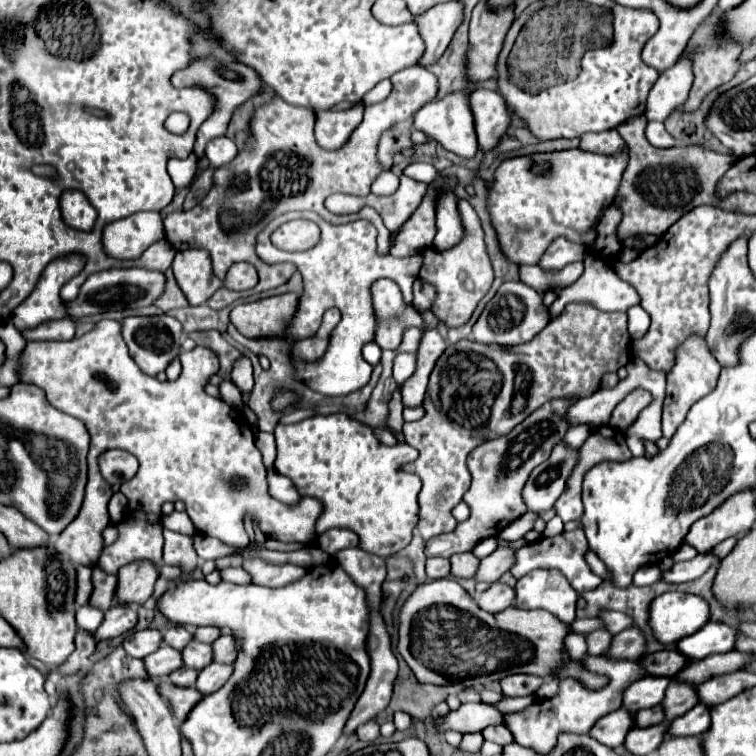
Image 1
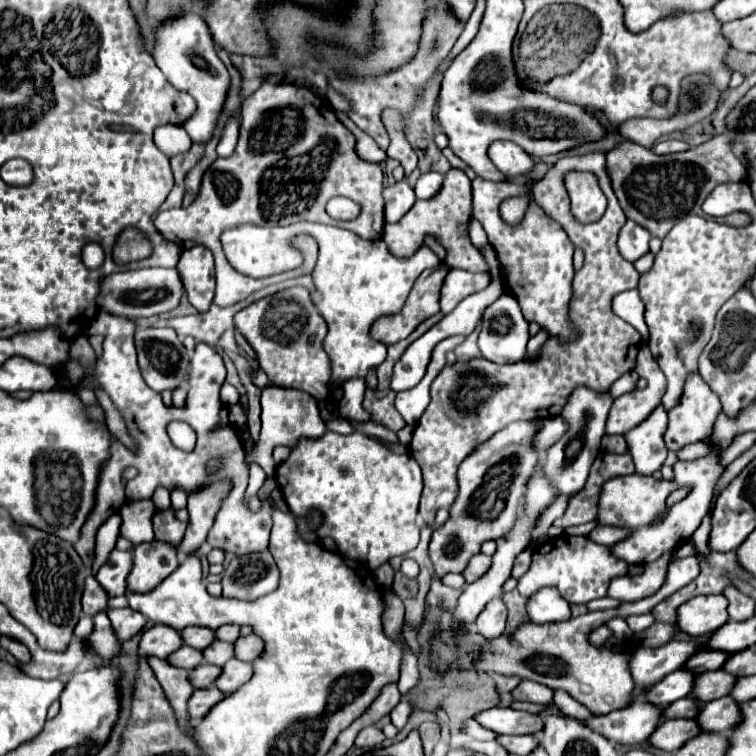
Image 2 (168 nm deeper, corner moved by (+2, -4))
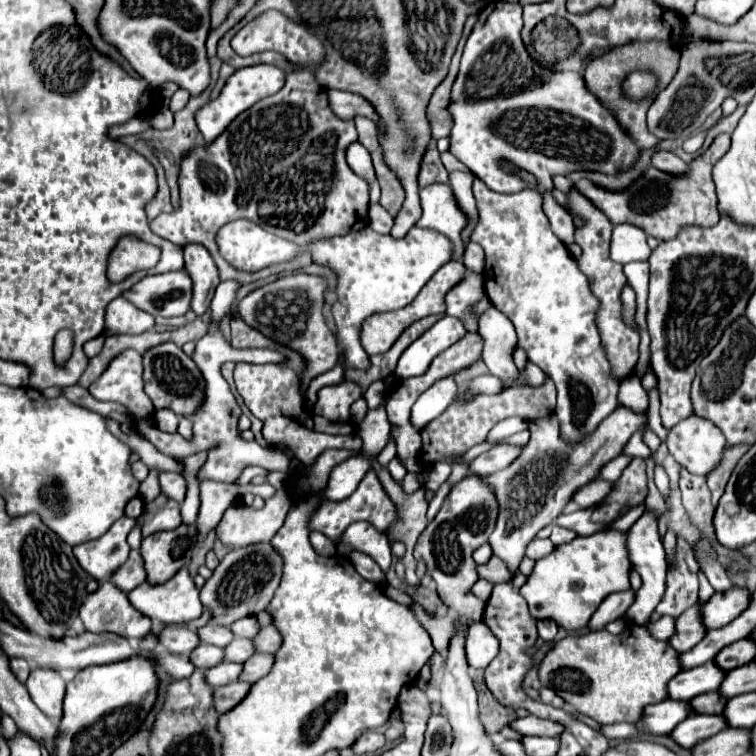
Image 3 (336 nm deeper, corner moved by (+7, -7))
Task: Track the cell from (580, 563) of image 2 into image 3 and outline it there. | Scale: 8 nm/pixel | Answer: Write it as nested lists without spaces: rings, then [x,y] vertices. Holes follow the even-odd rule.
[[[600,531],[588,537],[576,537],[536,561],[532,575],[520,587],[520,595],[526,599],[534,619],[552,619],[564,629],[576,631],[588,625],[604,597],[630,589],[630,567],[626,535],[622,531]]]

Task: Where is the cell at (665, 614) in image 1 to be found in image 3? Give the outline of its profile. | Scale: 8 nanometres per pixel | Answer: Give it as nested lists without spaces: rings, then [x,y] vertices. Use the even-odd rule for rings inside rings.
[[[732,587],[724,593],[714,593],[706,603],[700,605],[700,617],[706,629],[720,629],[736,619],[750,601],[750,593],[740,587]]]

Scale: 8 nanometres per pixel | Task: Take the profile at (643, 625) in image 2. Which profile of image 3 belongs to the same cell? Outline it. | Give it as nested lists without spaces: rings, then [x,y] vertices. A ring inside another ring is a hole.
[[[662,616],[656,623],[646,623],[645,626],[649,629],[652,636],[655,638],[668,641],[675,631],[675,618],[670,616]]]

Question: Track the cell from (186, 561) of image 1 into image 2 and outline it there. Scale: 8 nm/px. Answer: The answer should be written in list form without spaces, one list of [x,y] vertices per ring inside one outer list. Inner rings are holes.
[[[167,508],[167,510],[159,510],[153,514],[153,532],[157,540],[165,540],[165,542],[173,542],[179,544],[183,534],[185,534],[185,522],[175,518],[175,510]]]

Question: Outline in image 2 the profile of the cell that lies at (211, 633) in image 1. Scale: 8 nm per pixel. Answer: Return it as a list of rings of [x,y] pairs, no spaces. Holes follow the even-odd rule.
[[[225,624],[217,628],[217,638],[225,642],[235,642],[239,638],[239,626],[237,624]]]

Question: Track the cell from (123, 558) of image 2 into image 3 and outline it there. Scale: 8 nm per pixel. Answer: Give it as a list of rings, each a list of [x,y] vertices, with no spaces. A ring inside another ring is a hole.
[[[130,551],[130,557],[124,565],[120,565],[120,569],[116,569],[116,573],[112,573],[112,577],[108,577],[110,583],[114,583],[118,589],[122,591],[130,591],[136,585],[144,583],[146,573],[144,573],[144,563],[138,551]]]

